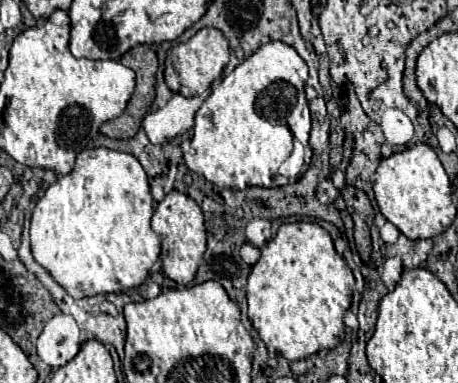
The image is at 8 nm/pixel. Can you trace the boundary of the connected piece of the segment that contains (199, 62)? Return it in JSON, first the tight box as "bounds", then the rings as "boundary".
{"bounds":[165,28,229,96],"boundary":[[[201,28],[191,40],[185,44],[177,44],[167,50],[165,60],[165,84],[171,92],[181,96],[203,96],[209,86],[223,74],[223,68],[229,62],[229,44],[225,36],[217,28]]]}

